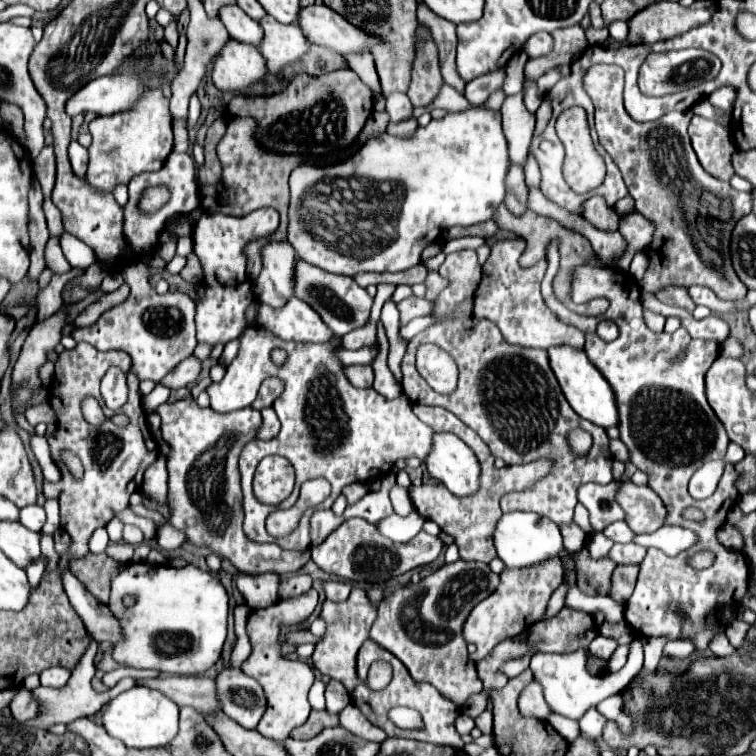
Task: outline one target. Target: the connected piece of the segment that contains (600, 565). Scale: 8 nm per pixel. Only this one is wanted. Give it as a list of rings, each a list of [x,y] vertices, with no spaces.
[[[583,548],[575,554],[577,566],[577,586],[583,588],[589,596],[607,596],[611,588],[611,574],[615,570],[615,562],[611,558],[591,558],[589,550]]]

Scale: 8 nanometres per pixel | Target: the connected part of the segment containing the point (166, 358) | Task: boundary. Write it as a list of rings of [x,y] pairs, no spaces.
[[[131,260],[121,268],[125,282],[131,288],[129,298],[103,312],[99,320],[91,326],[73,328],[71,336],[77,342],[87,342],[97,350],[123,350],[133,360],[133,372],[139,380],[159,382],[169,370],[173,370],[183,358],[189,358],[197,346],[195,340],[195,302],[191,296],[181,292],[157,294],[145,280],[145,270],[149,266],[141,260]]]

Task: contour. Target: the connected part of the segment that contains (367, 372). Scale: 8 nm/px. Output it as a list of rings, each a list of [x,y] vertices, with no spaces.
[[[345,366],[345,376],[355,388],[373,386],[373,368],[371,366]]]

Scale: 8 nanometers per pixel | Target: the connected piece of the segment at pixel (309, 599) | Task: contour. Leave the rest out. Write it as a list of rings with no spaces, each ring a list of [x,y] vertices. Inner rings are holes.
[[[311,588],[309,592],[297,596],[279,600],[279,604],[273,604],[269,608],[253,610],[247,620],[247,636],[251,642],[251,656],[241,664],[241,670],[255,678],[265,692],[267,698],[267,710],[263,718],[259,720],[257,730],[271,740],[287,740],[289,732],[297,726],[303,726],[303,722],[309,718],[311,706],[307,702],[307,692],[315,680],[313,668],[307,662],[301,660],[287,660],[281,656],[281,642],[279,634],[283,626],[299,626],[303,624],[317,606],[317,592]]]

